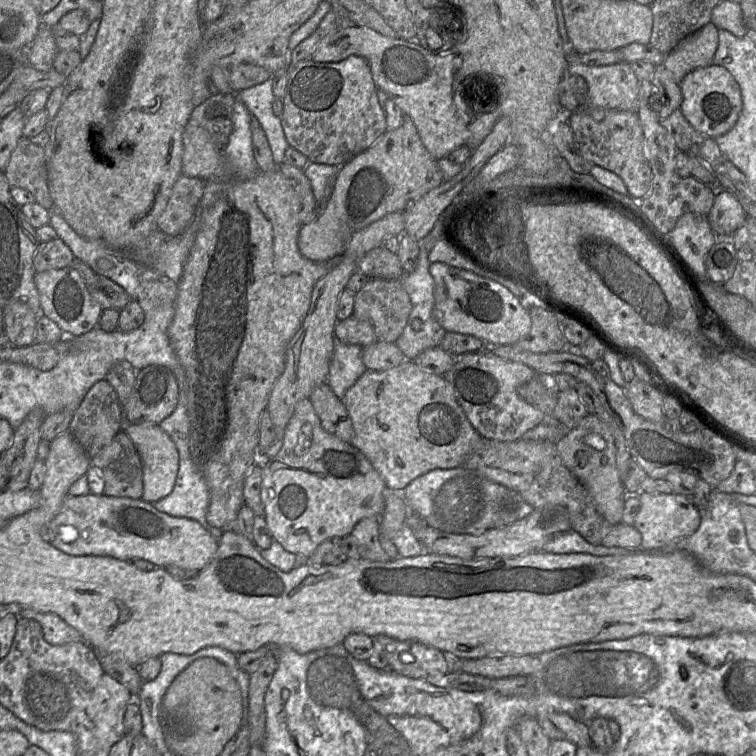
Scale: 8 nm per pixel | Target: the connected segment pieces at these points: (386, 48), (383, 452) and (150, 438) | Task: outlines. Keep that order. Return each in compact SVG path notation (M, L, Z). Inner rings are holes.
M354 26L339 30L324 37L316 46L311 60L315 62L339 62L351 55L367 60L373 80L379 90L387 93L395 104L413 120L421 141L428 152L437 160L448 157L456 148L466 145L469 140L468 126L456 111L453 103L453 81L459 68L460 56L455 48L448 54L436 54L421 46L417 41L389 38L366 26Z
M405 360L400 365L384 370L371 371L367 370L345 393L342 399L344 405L351 418L353 427L353 437L350 442L351 445L359 449L363 455L368 459L373 468L380 474L385 482L386 488L395 491L402 491L411 481L417 477L424 475L435 469L450 469L462 466L467 458L483 445L484 439L471 425L467 419L463 409L456 400L454 391L450 383L444 376L427 372L420 368L414 361Z
M129 424L124 432L135 445L143 465L142 499L152 504L167 497L174 488L179 470L179 453L174 441L158 424Z

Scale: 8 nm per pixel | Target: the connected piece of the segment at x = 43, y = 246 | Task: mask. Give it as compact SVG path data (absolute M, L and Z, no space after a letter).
M58 237L41 243L34 256L36 272L57 270L73 265L74 256L70 248Z

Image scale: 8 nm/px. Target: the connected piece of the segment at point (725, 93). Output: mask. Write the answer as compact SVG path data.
M716 64L699 67L685 75L679 86L682 92L680 110L699 133L715 139L728 132L737 122L743 104L741 89L725 67Z

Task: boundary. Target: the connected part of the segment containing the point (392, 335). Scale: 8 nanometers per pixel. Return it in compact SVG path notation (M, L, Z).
M371 277L356 293L353 316L369 321L377 341L395 343L407 324L412 305L400 279Z

